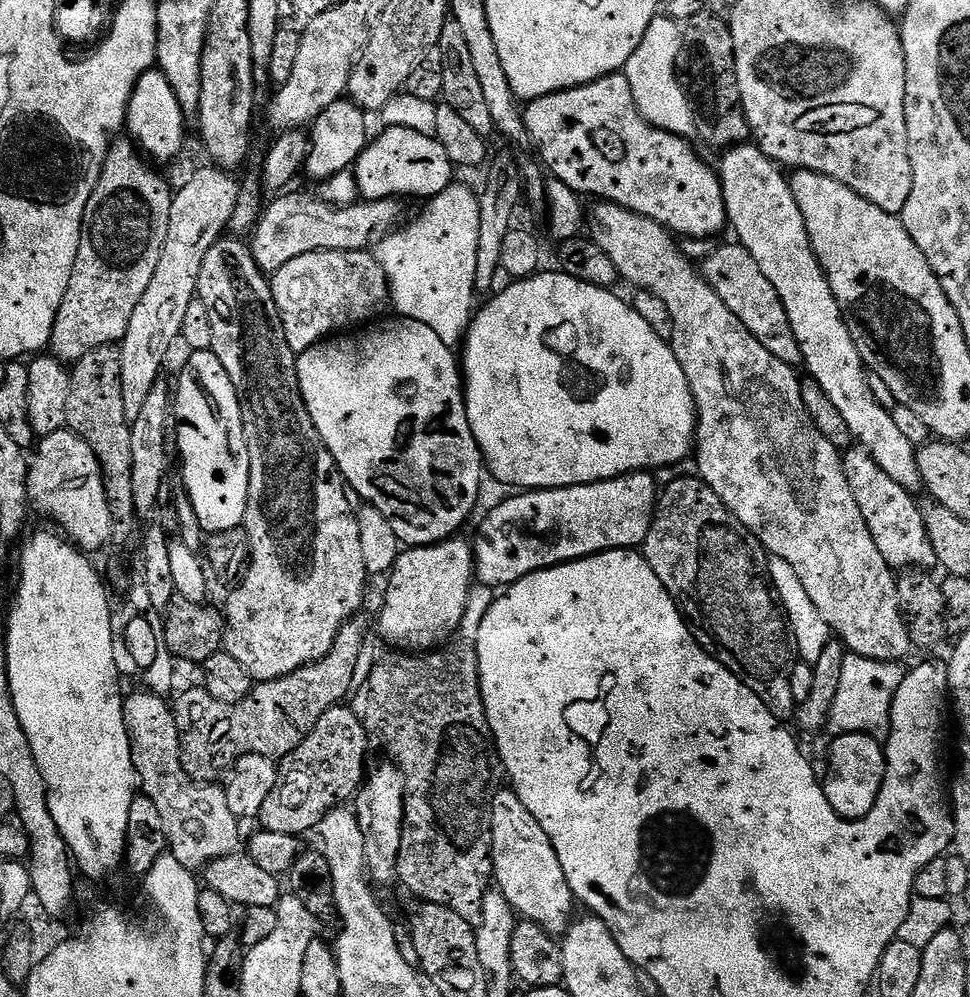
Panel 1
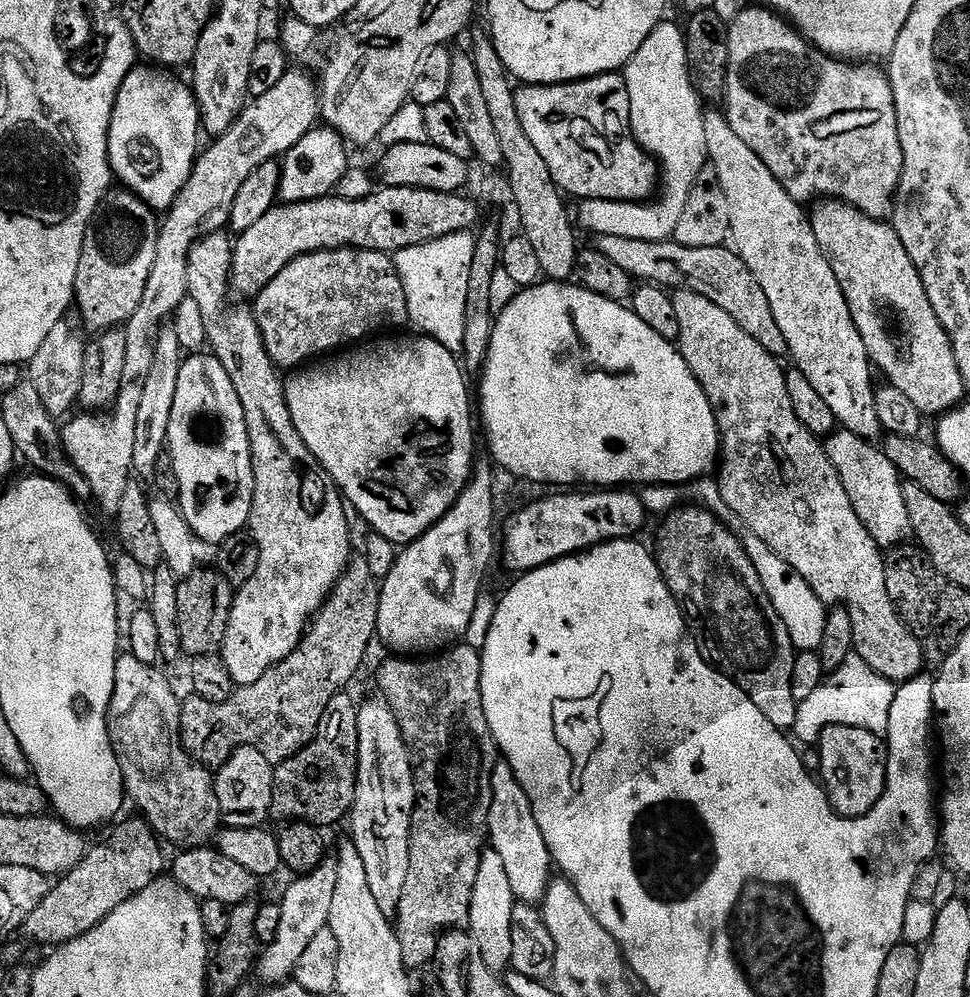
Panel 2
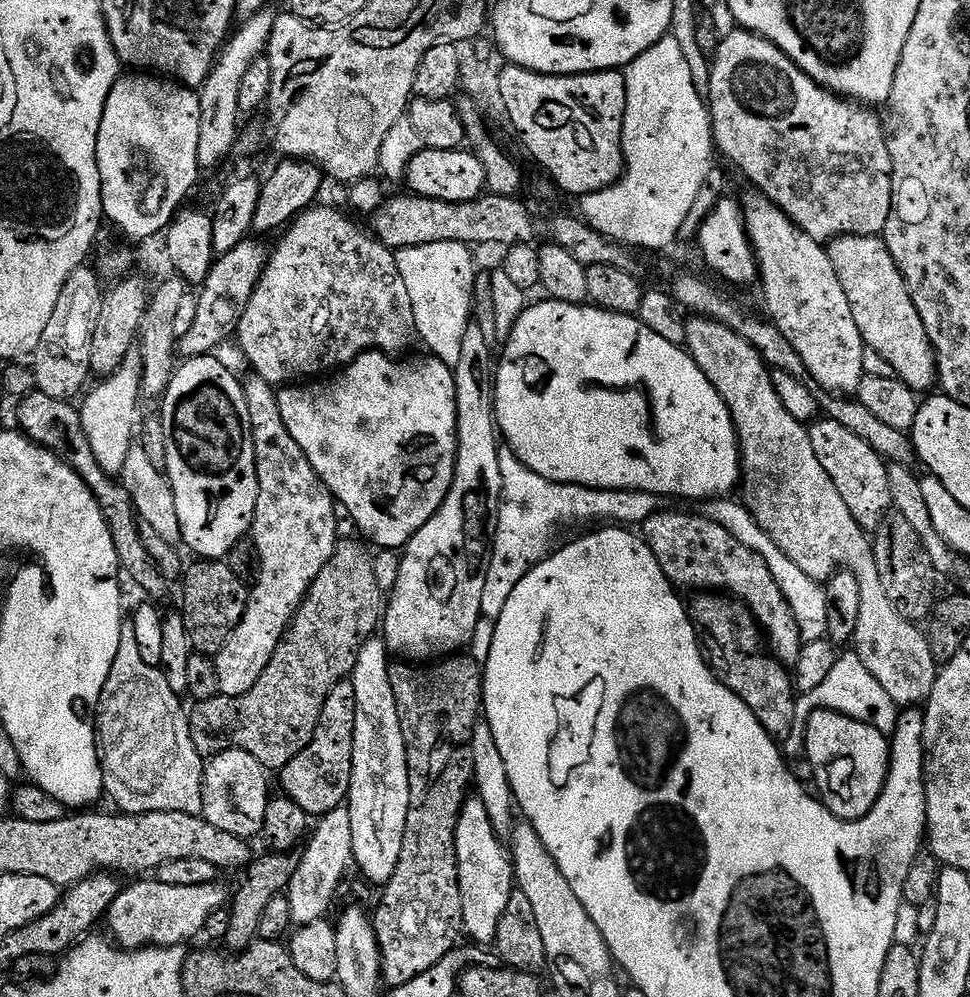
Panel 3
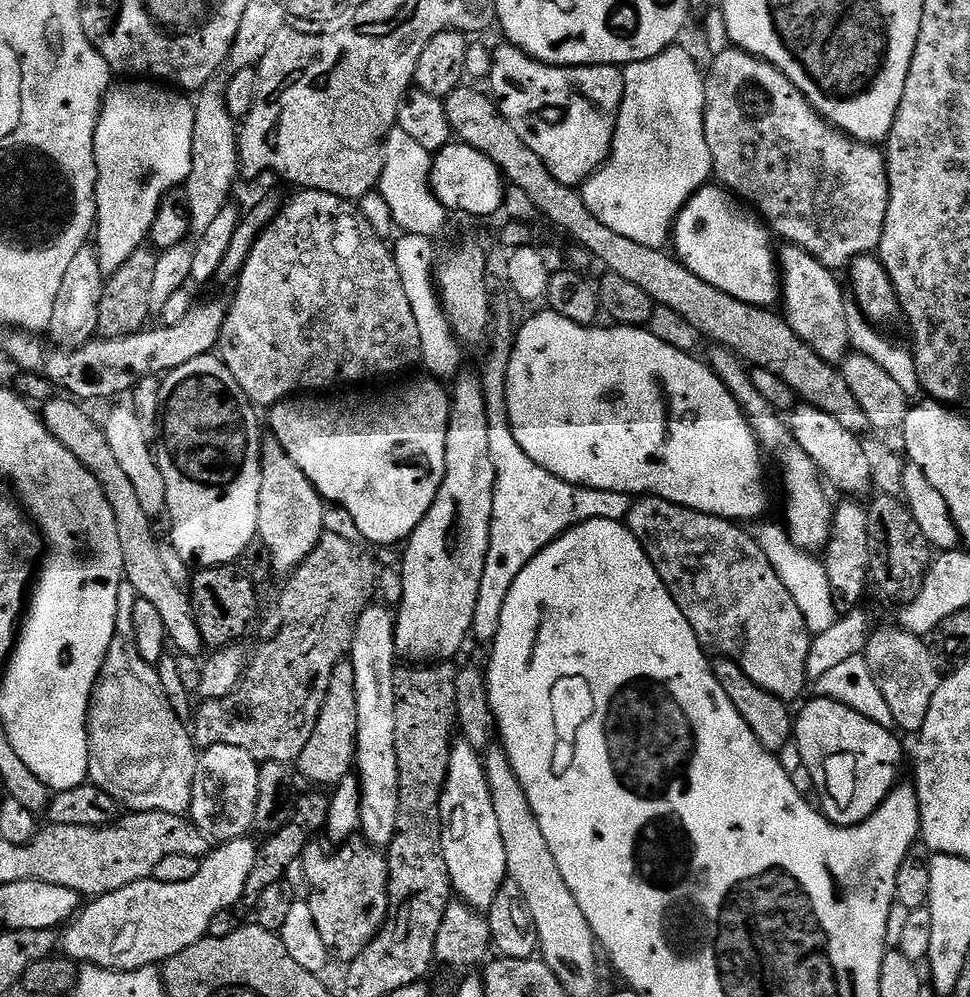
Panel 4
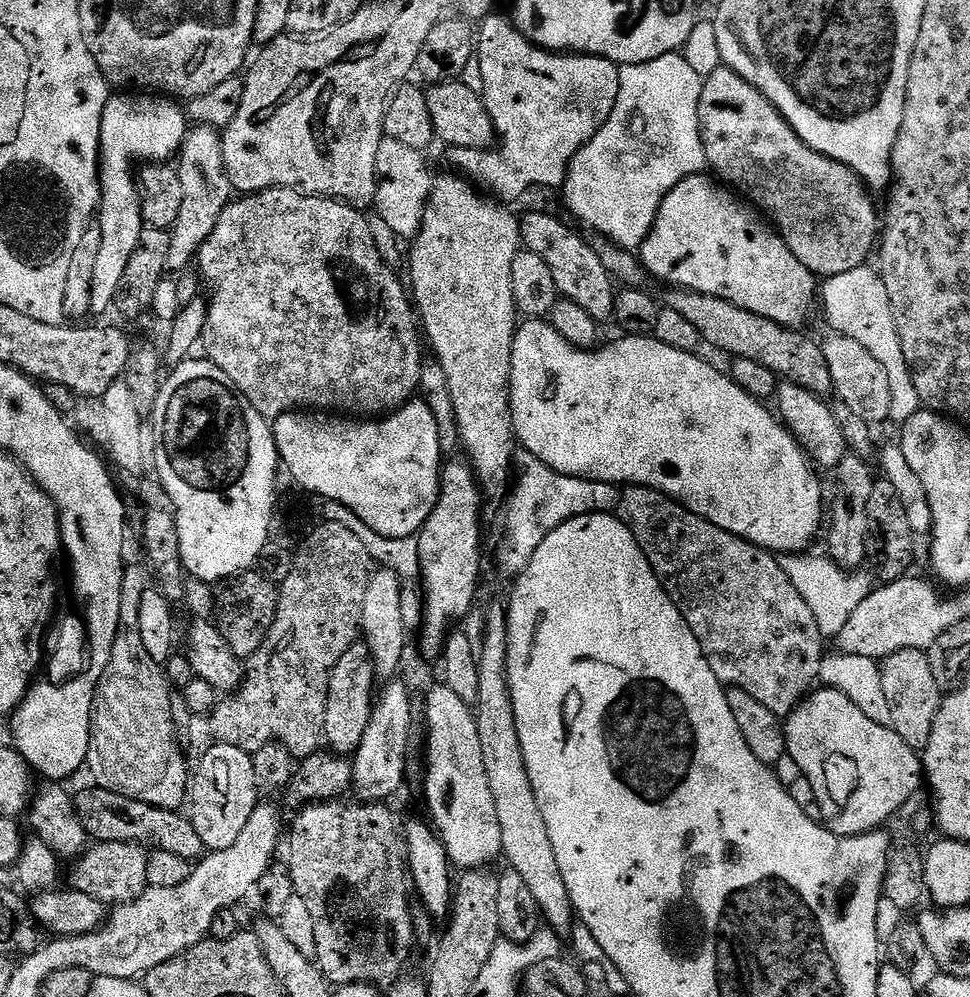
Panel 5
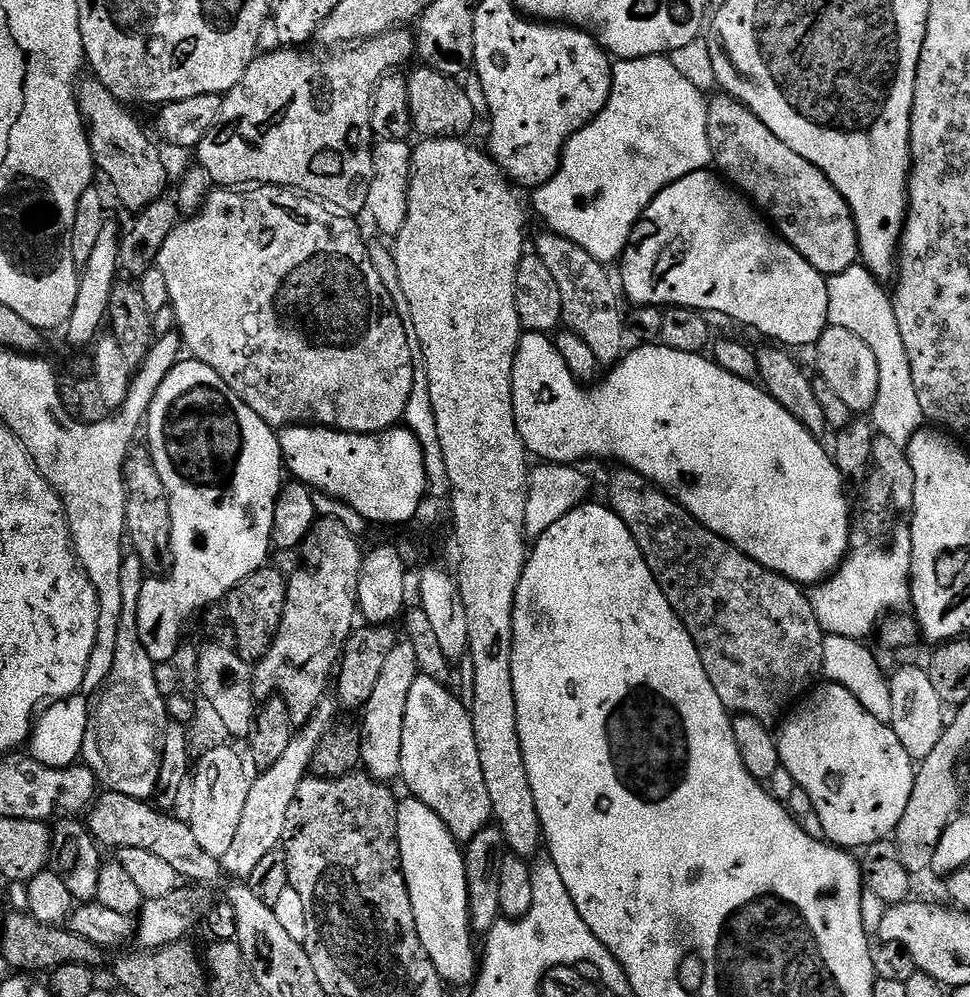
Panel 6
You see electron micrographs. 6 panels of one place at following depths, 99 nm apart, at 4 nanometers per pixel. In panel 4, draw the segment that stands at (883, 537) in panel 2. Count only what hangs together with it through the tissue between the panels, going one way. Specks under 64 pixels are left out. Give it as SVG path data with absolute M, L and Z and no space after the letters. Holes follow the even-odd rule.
M803 402L797 403L796 407L787 413L786 423L798 446L802 446L806 454L810 454L821 477L833 489L836 487L838 491L844 492L840 494L848 498L864 498L864 495L867 497L873 491L864 440L857 433L846 430L836 419L830 418L830 414Z

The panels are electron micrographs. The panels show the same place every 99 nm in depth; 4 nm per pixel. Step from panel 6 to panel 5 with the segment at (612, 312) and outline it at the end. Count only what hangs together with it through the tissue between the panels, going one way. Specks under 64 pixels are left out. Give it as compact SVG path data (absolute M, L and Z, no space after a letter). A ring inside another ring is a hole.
M528 212L525 216L519 217L520 221L520 243L525 249L534 254L538 254L538 258L542 258L542 262L546 262L546 266L550 266L550 274L554 274L554 286L557 293L563 299L570 302L578 302L578 306L582 306L582 310L586 310L586 314L590 314L597 322L603 322L612 316L612 306L616 301L614 287L614 277L608 273L606 266L602 266L602 262L598 262L598 254L594 254L591 243L587 239L583 240L576 232L571 232L562 221L556 216L547 216L544 212Z

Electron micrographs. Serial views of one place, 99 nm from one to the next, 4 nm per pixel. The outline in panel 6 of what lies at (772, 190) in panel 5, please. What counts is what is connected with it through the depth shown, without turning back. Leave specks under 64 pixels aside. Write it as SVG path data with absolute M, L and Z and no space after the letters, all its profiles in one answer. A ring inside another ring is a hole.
M719 95L708 100L708 137L723 179L739 189L814 270L826 278L850 270L860 260L860 243L846 198L818 166L806 162L802 154L794 154L746 105L733 96Z

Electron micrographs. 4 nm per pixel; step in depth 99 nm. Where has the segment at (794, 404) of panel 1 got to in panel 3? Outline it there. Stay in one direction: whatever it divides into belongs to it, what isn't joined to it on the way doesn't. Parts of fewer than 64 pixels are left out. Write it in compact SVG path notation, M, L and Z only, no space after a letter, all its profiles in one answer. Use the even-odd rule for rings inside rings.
M692 316L688 320L686 326L686 342L683 347L694 358L694 362L698 362L698 366L702 370L702 374L706 374L706 378L710 378L710 386L714 386L714 390L718 390L718 394L726 402L726 406L732 415L732 421L736 427L736 436L740 439L740 466L742 469L742 492L744 488L744 496L742 495L742 503L745 508L750 510L750 514L754 514L754 522L758 522L758 526L762 526L762 530L766 530L766 534L770 534L770 538L774 538L774 543L778 546L778 550L782 550L782 554L786 554L786 558L790 558L790 562L796 563L806 574L810 574L810 578L826 582L834 575L837 570L852 572L858 578L858 586L862 586L862 614L858 614L858 630L854 641L854 651L857 656L862 658L862 662L866 666L866 670L870 670L870 674L874 674L874 678L878 678L878 682L882 685L882 690L886 690L886 694L890 694L890 698L901 709L920 706L927 701L930 690L936 681L938 665L934 654L928 645L927 635L923 631L920 632L915 623L906 618L902 618L902 614L898 614L898 610L894 610L894 602L890 602L890 597L886 595L886 589L882 586L882 574L878 574L878 562L876 561L876 553L874 551L873 541L870 539L869 533L862 527L858 526L858 522L854 518L854 514L850 514L850 506L846 506L846 502L842 498L842 494L838 494L838 486L834 486L834 482L830 482L830 474L826 474L826 469L822 467L822 462L818 462L818 454L814 454L814 446L810 442L810 434L808 428L802 422L798 422L798 418L794 418L786 411L786 406L782 406L781 400L778 398L778 390L774 390L774 382L772 381L772 372L768 367L768 363L764 361L758 354L758 350L754 346L750 346L750 342L746 342L746 338L742 338L732 329L727 328L722 322L717 320L708 320L704 316Z

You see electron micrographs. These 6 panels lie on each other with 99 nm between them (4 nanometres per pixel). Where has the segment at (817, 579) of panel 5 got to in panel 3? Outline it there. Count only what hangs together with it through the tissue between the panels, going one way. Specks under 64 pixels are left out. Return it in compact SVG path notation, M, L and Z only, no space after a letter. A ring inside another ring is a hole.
M736 498L703 501L703 516L710 522L718 522L718 526L722 526L722 530L730 530L730 534L734 534L734 538L738 538L738 542L742 542L742 546L750 546L750 550L754 550L754 554L758 554L762 558L762 562L766 562L766 566L770 566L770 574L774 574L774 582L778 582L778 590L782 590L786 602L790 602L790 610L794 610L794 618L798 621L798 630L802 634L805 644L825 639L828 631L826 630L824 584L810 578L810 574L804 573L796 563L790 562L790 558L786 558L786 554L782 554L782 550L778 550L774 538L770 538L770 534L766 534L766 530L762 530L762 526L758 526L758 522L754 522L754 514L750 514L750 510L745 508L739 499L732 499Z

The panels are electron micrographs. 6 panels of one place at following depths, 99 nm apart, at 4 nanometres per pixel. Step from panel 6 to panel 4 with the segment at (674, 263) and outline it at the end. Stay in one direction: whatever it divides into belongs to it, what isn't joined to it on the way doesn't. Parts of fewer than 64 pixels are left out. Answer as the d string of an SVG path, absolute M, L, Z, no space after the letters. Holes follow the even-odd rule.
M705 186L696 191L676 215L676 223L670 233L671 247L676 247L674 255L690 271L698 274L702 282L710 282L710 286L718 286L722 294L730 294L730 298L738 298L738 302L746 302L759 308L772 308L775 300L777 303L782 296L778 256L774 248L772 252L773 233L727 188L712 187Z

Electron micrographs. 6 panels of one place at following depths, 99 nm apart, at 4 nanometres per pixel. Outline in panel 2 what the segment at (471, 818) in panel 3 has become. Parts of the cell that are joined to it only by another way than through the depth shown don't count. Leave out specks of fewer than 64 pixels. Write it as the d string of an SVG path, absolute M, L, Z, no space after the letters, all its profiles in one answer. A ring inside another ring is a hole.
M491 850L481 851L478 876L474 878L474 890L470 898L467 931L478 946L478 954L482 954L482 962L486 962L486 966L490 966L490 970L497 974L503 973L512 963L510 950L514 945L510 942L510 930L516 903L518 901L514 890L510 890L510 878L506 875L506 866L502 866L502 858L498 858L498 854Z

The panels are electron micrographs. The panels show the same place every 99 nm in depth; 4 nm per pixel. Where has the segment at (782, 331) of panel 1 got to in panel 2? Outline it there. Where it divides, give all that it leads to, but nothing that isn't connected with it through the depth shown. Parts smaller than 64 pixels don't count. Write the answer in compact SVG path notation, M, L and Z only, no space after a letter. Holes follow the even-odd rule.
M596 236L594 246L637 281L658 284L665 290L687 289L694 294L702 294L702 298L710 298L710 302L726 310L726 314L730 314L730 318L734 318L734 322L738 322L738 326L742 326L742 330L746 330L762 350L777 358L788 356L786 338L774 318L774 310L770 310L770 298L762 294L762 286L758 286L754 274L750 274L750 266L746 266L731 247L712 245L705 249L687 249L673 239L642 242L613 236Z

